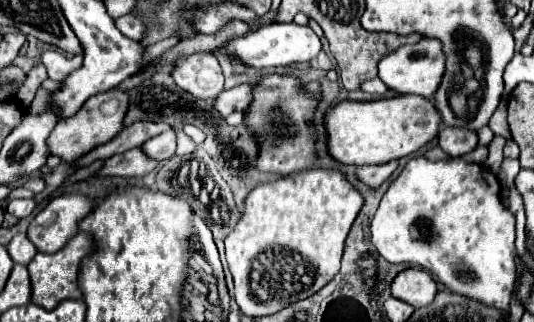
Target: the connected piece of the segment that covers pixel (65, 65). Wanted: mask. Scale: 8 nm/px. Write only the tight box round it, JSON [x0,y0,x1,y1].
[40,49,82,81]

